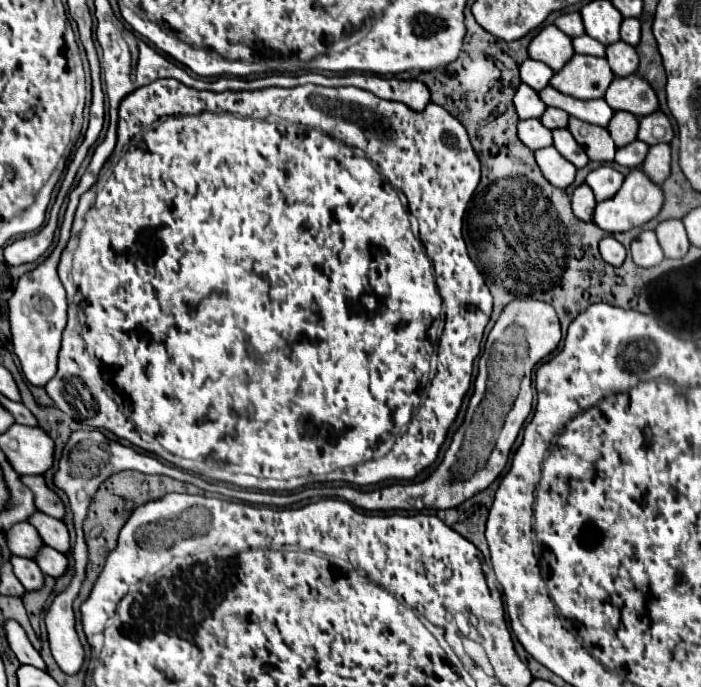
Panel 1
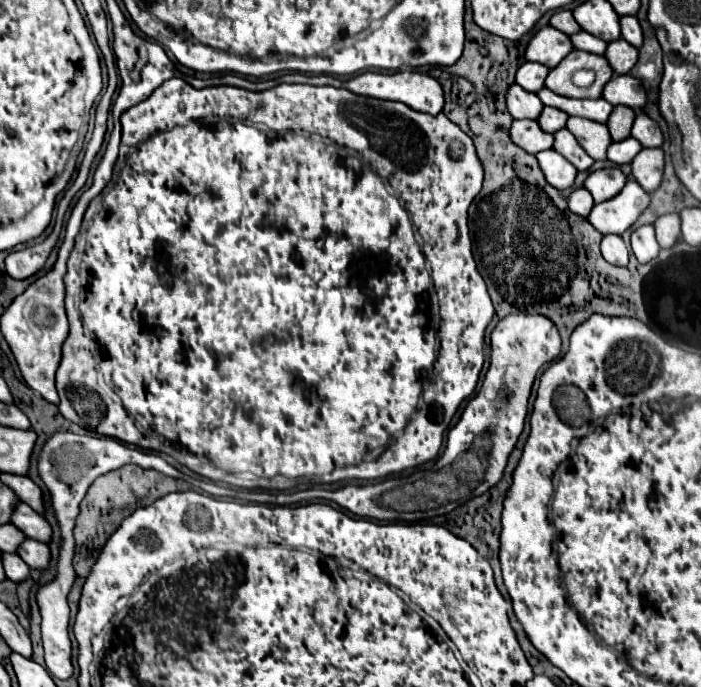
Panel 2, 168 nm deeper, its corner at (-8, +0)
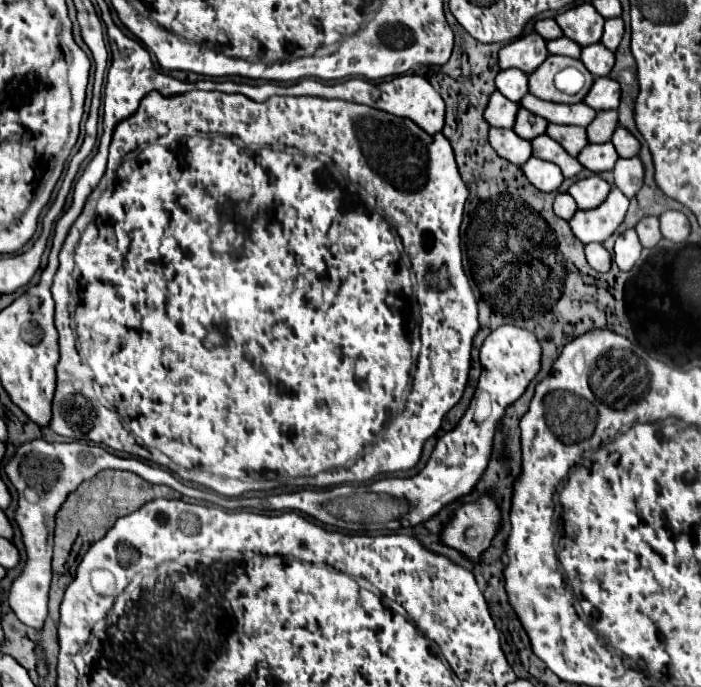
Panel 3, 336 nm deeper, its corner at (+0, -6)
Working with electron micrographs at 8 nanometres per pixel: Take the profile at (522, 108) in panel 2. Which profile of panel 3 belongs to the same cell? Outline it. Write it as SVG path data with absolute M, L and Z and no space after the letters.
M495 91L489 99L489 105L483 113L483 117L487 119L487 123L491 127L503 127L503 129L511 129L515 125L517 119L517 111L519 111L519 103L509 101L507 97L499 95L499 91Z

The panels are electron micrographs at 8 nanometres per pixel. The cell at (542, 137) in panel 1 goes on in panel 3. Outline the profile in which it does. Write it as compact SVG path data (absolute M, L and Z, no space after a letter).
M491 127L489 141L503 159L507 159L515 165L523 165L531 157L531 141L519 139L519 135L513 129Z

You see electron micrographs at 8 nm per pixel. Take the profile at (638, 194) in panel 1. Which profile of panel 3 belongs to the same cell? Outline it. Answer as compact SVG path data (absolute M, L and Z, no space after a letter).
M613 187L603 205L587 211L577 211L569 225L581 243L603 243L623 223L627 209L629 199L617 187Z

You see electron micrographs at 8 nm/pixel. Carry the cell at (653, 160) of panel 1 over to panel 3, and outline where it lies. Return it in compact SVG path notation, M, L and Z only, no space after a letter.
M639 157L619 159L615 163L613 175L615 175L615 185L631 199L643 187L645 167L643 167L643 163L641 163Z

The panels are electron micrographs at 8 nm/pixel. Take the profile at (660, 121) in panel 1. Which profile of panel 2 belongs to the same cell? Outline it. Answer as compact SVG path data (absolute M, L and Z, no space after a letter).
M645 113L637 115L633 129L631 129L631 137L637 139L643 147L661 147L663 145L663 135L661 135L659 125L653 119L649 119Z

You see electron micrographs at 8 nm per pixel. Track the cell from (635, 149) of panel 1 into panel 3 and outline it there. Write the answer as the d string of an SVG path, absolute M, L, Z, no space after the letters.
M589 143L577 157L581 165L593 173L601 171L611 171L619 159L619 153L615 151L613 143L603 143L603 145L593 145Z

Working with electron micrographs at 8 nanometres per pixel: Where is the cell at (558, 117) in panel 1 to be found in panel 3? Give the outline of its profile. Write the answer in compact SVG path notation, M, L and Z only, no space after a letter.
M521 107L513 131L515 131L519 137L531 141L531 139L535 139L535 137L539 137L539 135L545 135L547 125L549 125L547 119L539 117L539 115L531 115L531 111L527 111L527 109Z

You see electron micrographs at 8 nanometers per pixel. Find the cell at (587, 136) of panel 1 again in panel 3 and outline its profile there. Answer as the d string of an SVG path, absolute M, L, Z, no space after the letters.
M549 123L547 127L547 135L551 139L555 139L557 143L563 145L563 149L577 157L587 145L587 131L583 127L573 127L573 125L555 125L555 123Z

